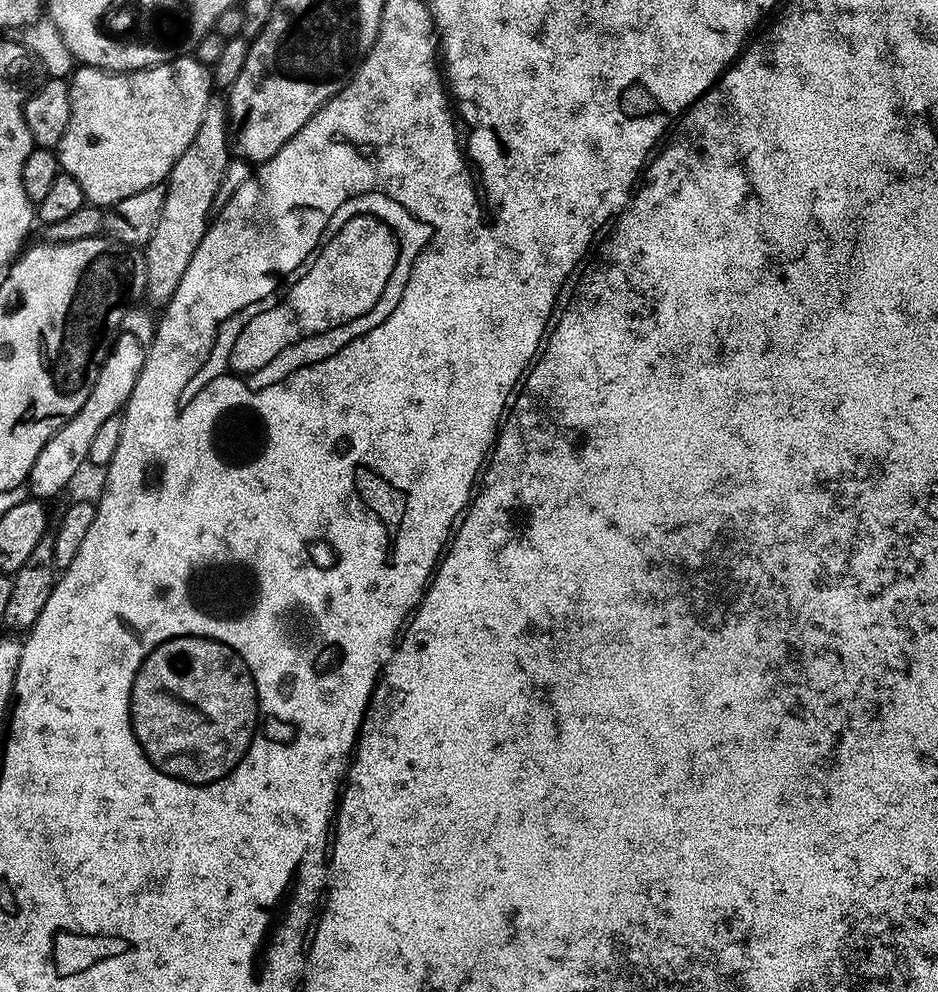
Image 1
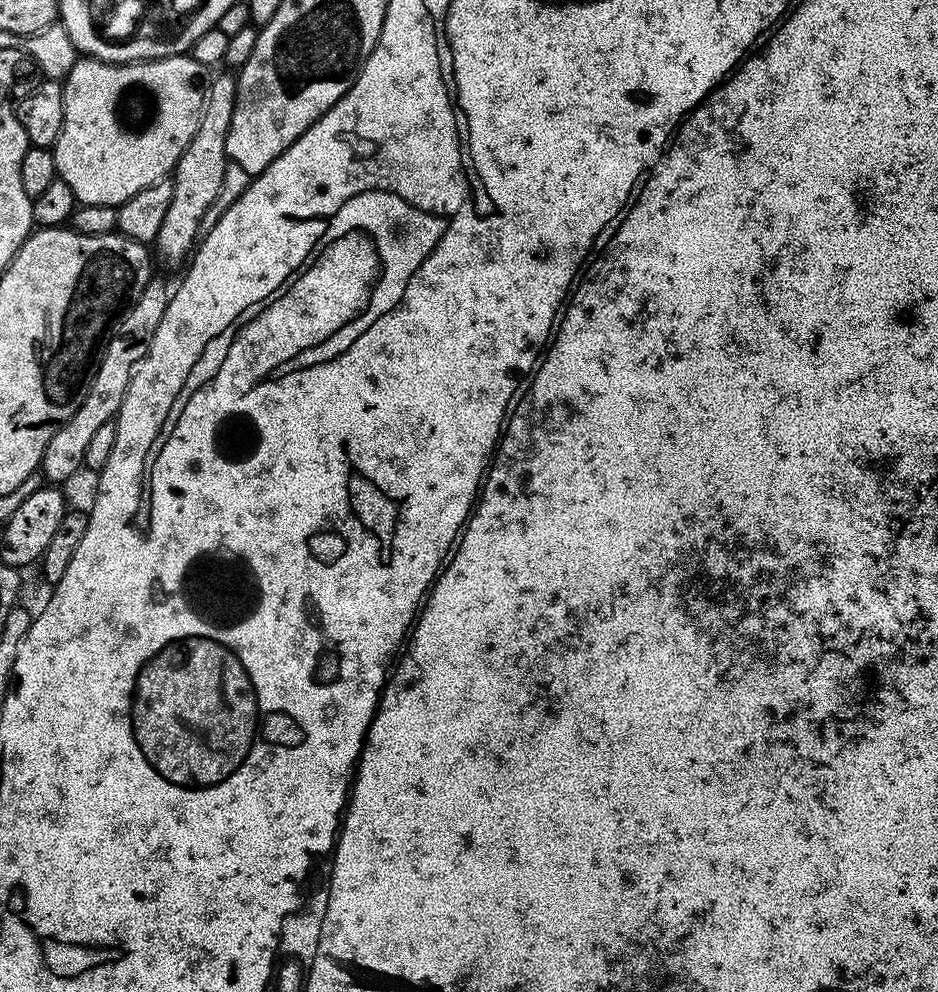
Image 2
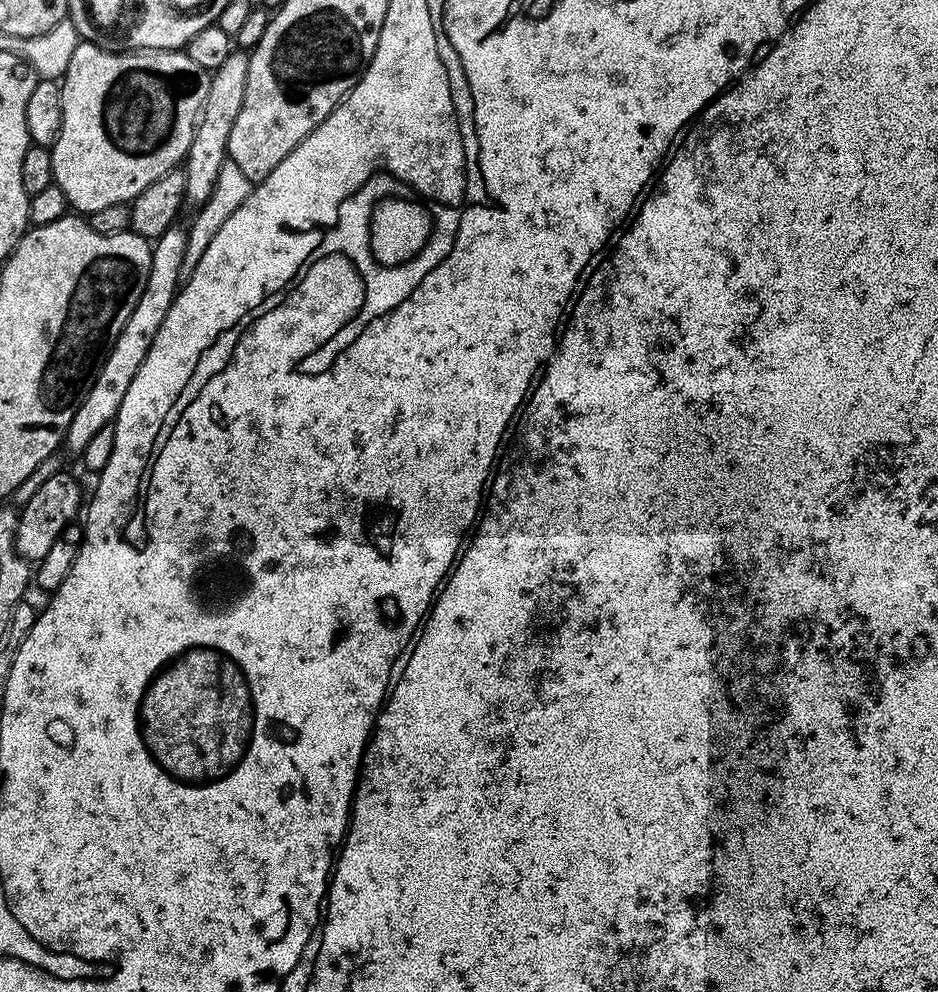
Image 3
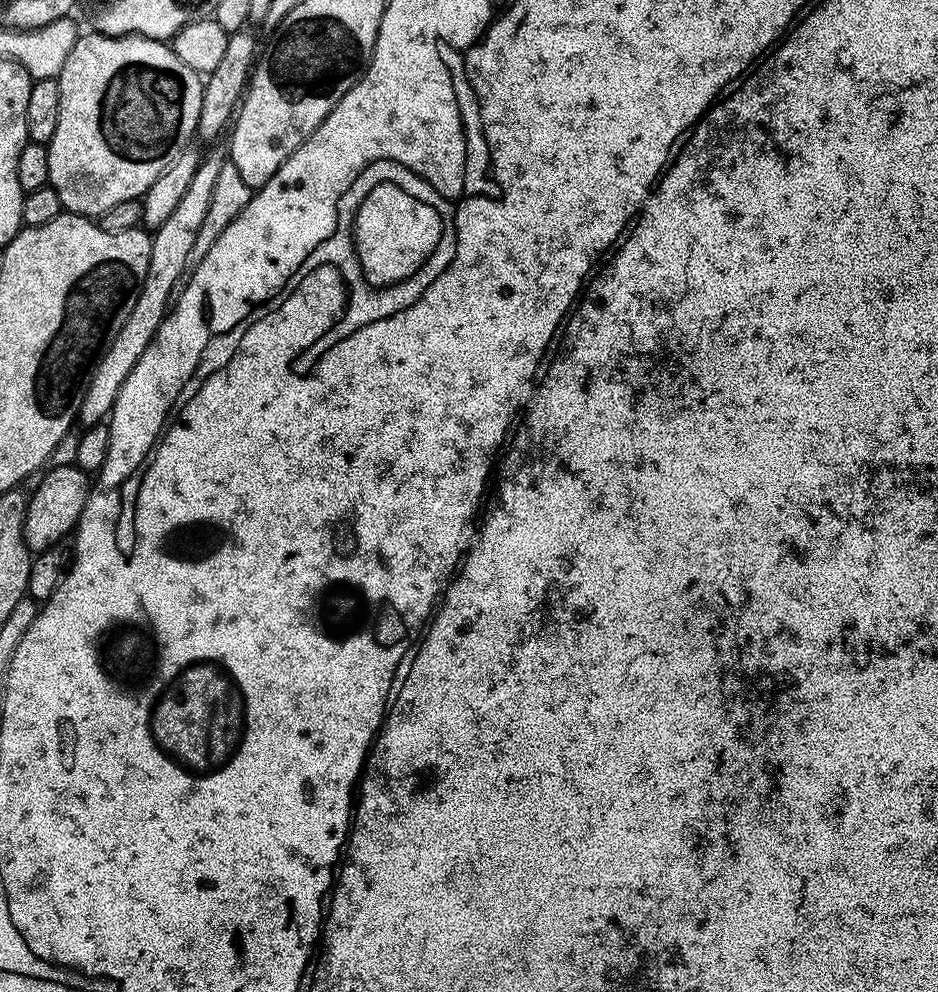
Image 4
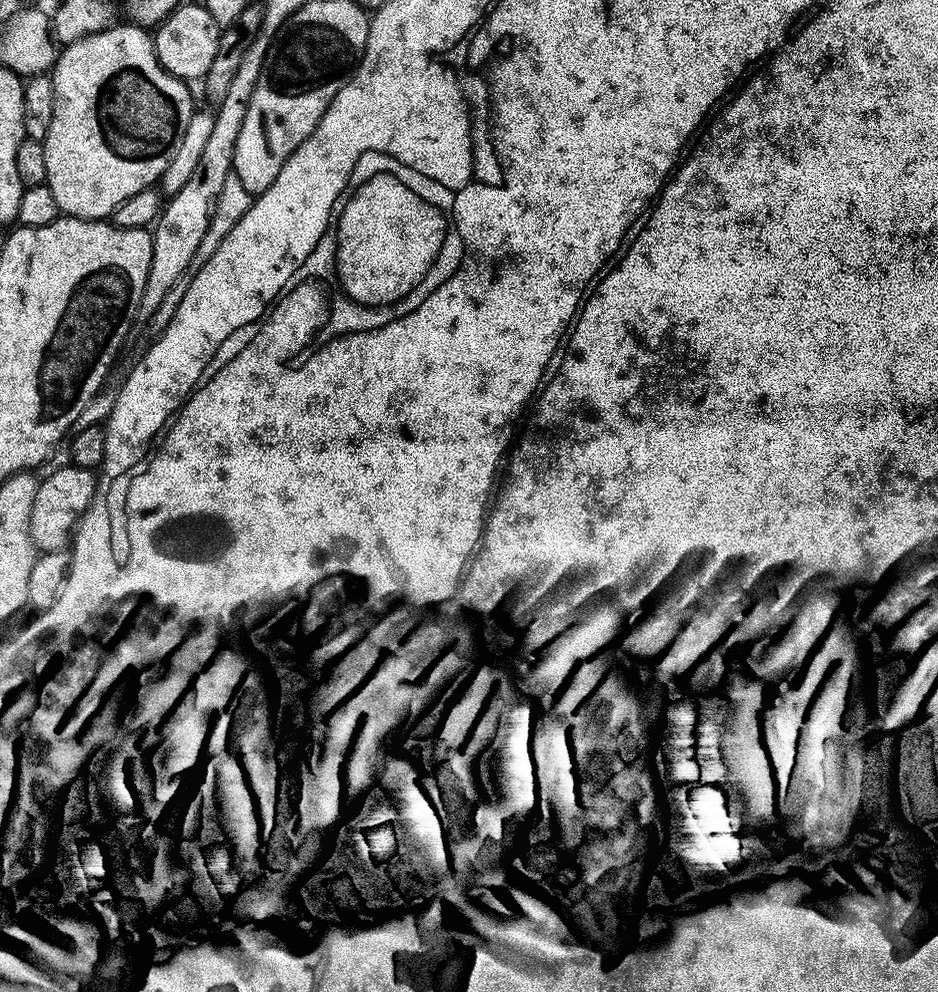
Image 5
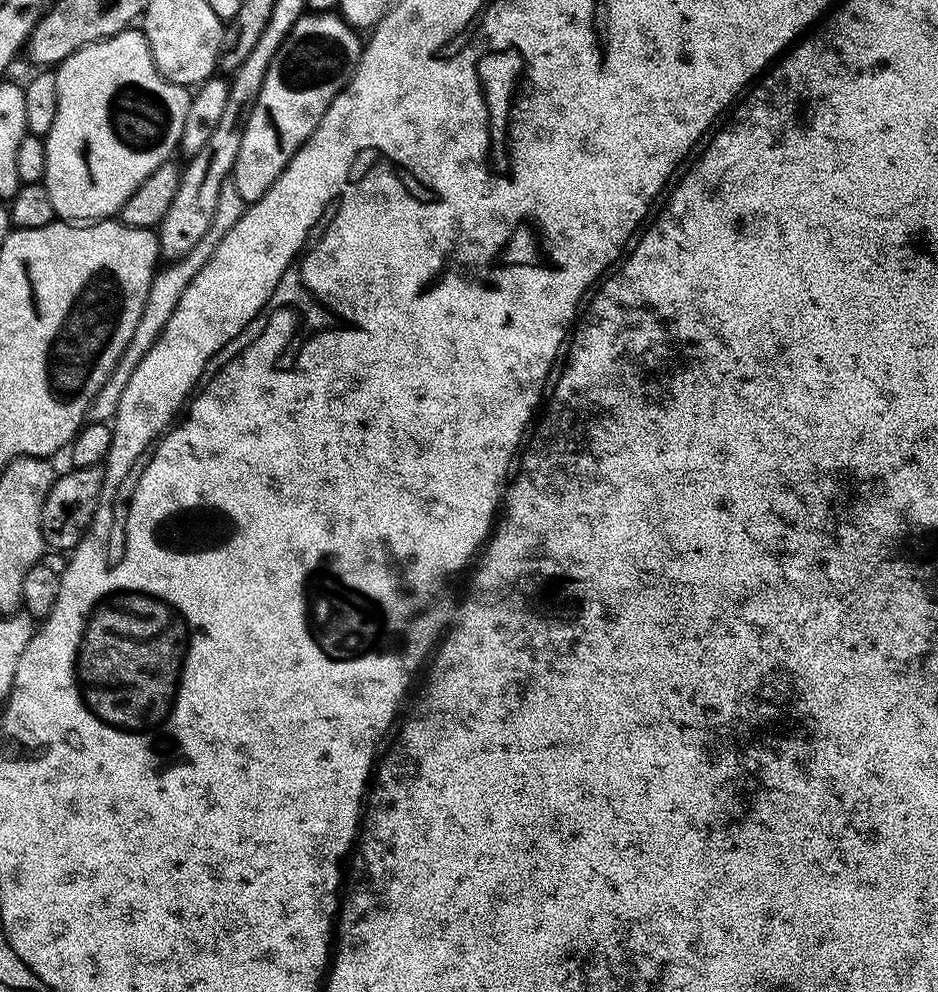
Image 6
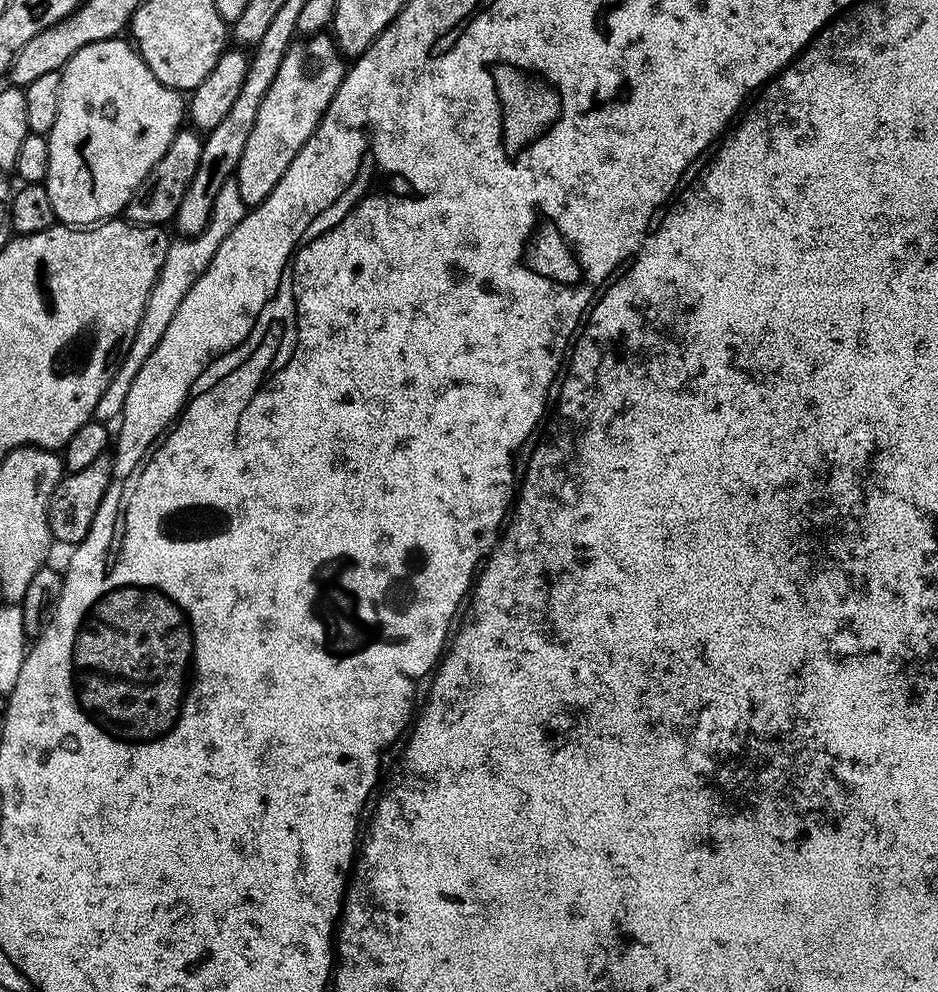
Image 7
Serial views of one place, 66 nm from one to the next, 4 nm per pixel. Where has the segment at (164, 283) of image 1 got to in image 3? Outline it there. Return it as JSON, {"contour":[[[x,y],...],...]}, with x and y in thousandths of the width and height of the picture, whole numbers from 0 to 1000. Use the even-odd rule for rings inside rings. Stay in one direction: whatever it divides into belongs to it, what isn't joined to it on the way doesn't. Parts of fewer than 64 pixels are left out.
{"contour":[[[249,50],[241,58],[241,63],[237,63],[237,67],[225,70],[220,99],[215,103],[209,122],[207,139],[203,143],[199,157],[194,162],[197,179],[196,201],[201,207],[217,206],[228,192],[228,183],[232,183],[232,171],[237,171],[237,163],[243,155],[245,131],[249,131],[254,111],[258,111],[258,99],[262,95],[262,75],[267,71],[264,58],[263,51]]]}

